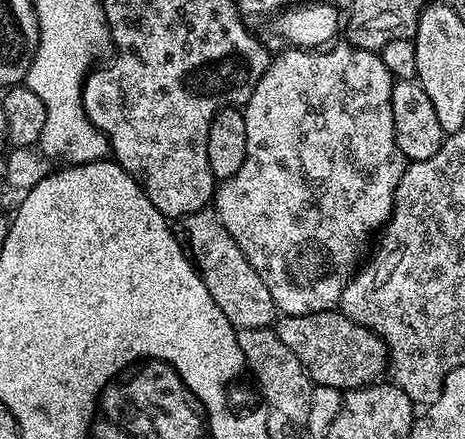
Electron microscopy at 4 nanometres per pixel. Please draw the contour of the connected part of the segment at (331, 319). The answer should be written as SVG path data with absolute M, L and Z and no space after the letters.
M336 308L303 313L278 319L274 329L278 340L298 356L302 368L315 385L347 392L379 383L383 374L385 377L386 363L390 358L388 347L363 322L350 320Z

